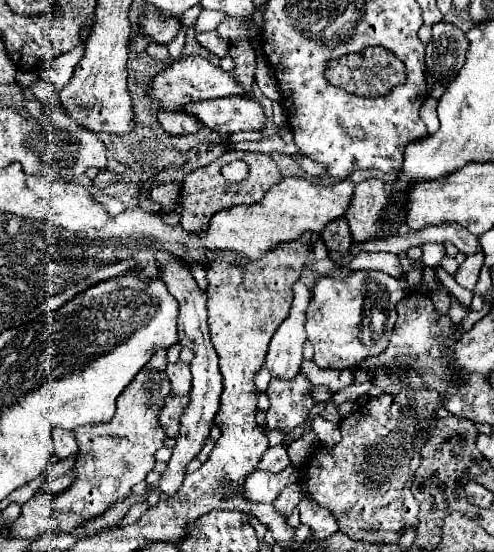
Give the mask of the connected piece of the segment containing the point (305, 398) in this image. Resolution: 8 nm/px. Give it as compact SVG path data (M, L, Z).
M299 373L291 381L271 379L267 389L271 405L267 409L267 423L263 431L269 433L273 429L281 429L285 435L289 435L295 427L303 425L315 405L311 387L313 385L305 373Z

